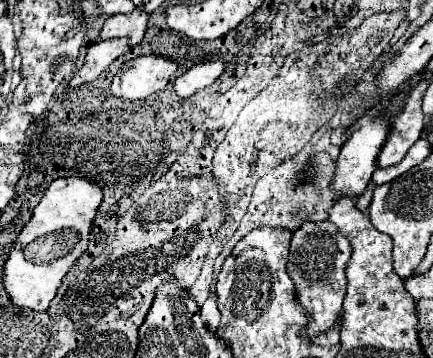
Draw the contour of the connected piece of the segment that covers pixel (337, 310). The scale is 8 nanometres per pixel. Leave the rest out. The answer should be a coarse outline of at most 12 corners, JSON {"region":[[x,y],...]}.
{"region":[[328,220],[292,232],[288,276],[310,316],[342,314],[350,242]]}

